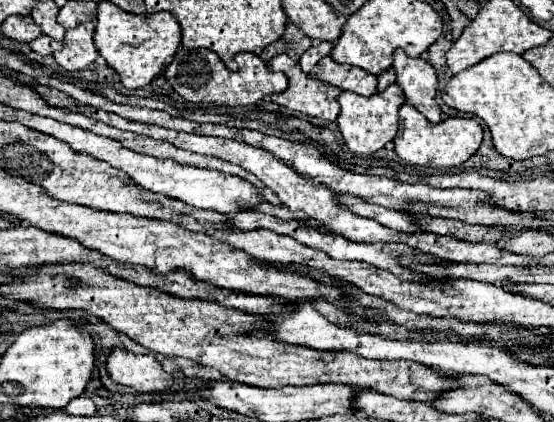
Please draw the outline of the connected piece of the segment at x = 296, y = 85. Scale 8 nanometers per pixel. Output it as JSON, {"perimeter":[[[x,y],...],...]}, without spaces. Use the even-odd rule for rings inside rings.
{"perimeter":[[[278,54],[270,60],[270,68],[274,72],[284,72],[290,80],[288,90],[282,94],[272,94],[272,102],[296,110],[310,118],[322,118],[334,122],[340,114],[340,88],[314,80],[306,76],[298,64],[288,54]]]}

